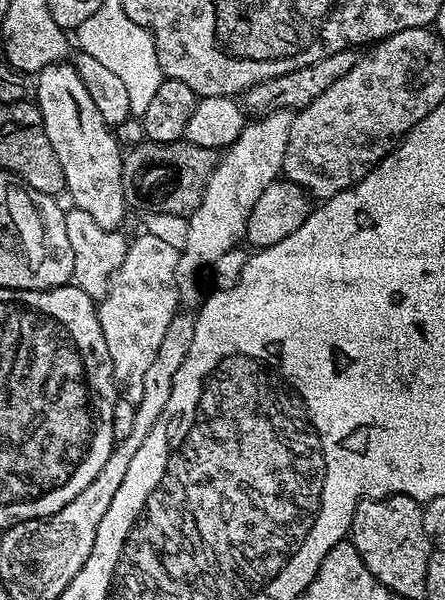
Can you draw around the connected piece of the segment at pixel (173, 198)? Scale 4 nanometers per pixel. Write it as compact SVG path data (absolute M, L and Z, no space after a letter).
M185 139L177 140L171 144L152 144L143 142L125 149L122 158L122 185L124 198L131 209L139 208L142 214L159 212L169 216L189 217L200 206L204 198L204 190L208 186L212 168L211 149L204 146L186 143Z

